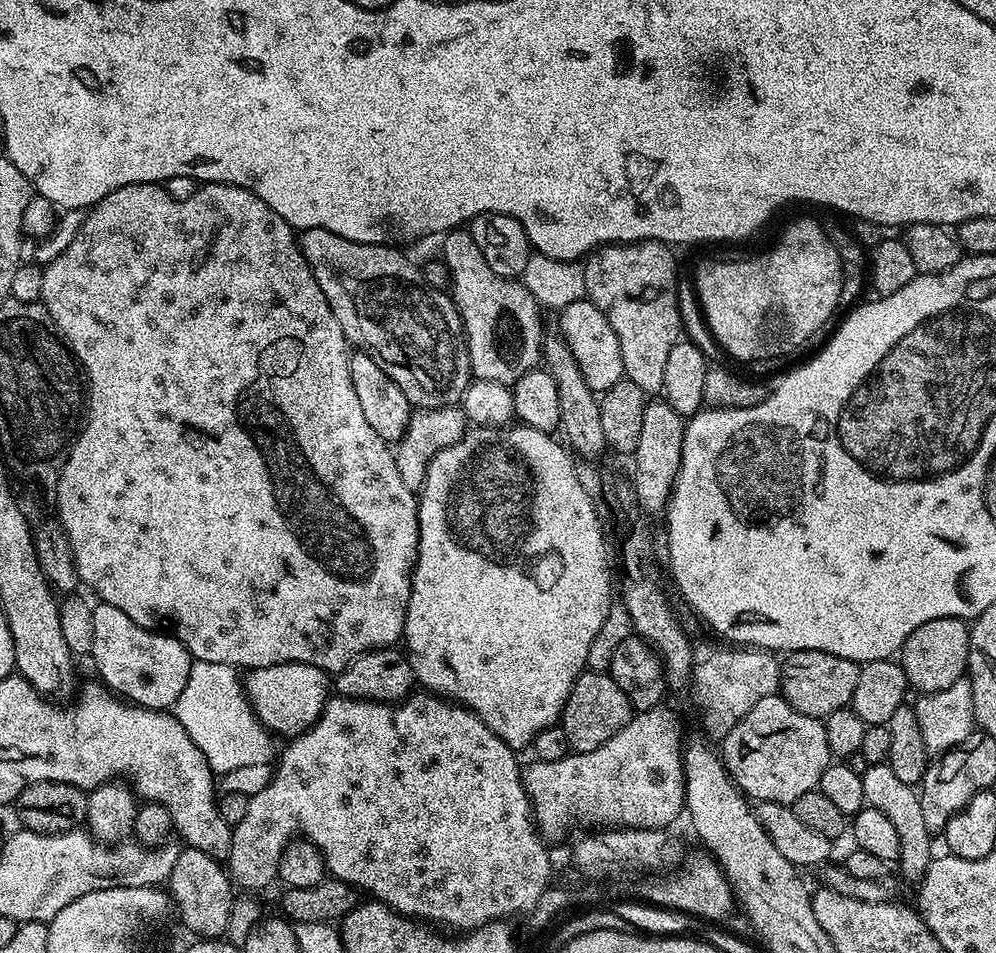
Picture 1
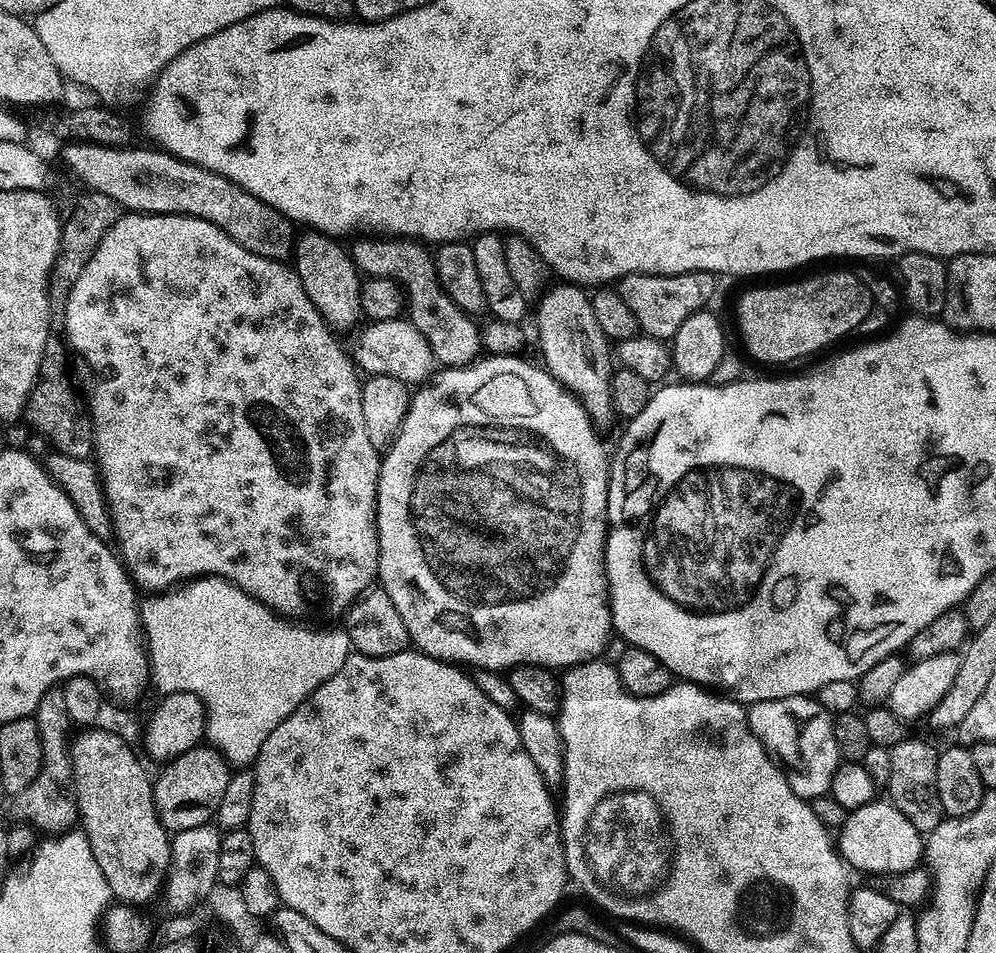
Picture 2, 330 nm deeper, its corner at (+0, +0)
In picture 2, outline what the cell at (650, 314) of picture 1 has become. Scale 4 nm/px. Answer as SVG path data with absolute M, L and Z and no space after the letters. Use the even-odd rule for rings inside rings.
M635 272L622 276L618 281L618 291L622 302L630 306L630 314L638 322L640 332L668 342L676 335L678 326L690 318L690 314L701 311L704 304L716 292L717 277L711 272L683 272L673 276L651 276L645 272Z

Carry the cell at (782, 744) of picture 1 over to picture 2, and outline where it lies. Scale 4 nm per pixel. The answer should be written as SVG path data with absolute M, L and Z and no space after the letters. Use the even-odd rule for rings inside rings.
M808 694L763 700L747 705L747 709L750 730L754 730L768 757L783 770L790 790L809 802L815 796L825 795L831 789L832 775L842 762L835 741L833 713Z

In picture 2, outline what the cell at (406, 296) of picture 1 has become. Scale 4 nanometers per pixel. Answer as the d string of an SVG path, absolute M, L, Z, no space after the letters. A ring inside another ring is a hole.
M71 142L65 143L62 149L65 166L85 184L83 187L114 198L114 202L118 202L121 209L153 216L181 215L202 218L221 228L227 236L234 238L234 242L238 242L238 246L242 246L250 254L258 254L262 258L281 262L289 259L290 249L294 244L294 231L292 232L294 224L287 216L274 210L274 206L262 202L245 188L239 188L234 181L228 180L222 174L214 174L197 164L188 164L159 147L136 147L108 147L87 142Z

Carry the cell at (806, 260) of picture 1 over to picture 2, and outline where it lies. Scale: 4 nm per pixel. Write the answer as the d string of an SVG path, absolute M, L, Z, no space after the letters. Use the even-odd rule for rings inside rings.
M849 270L824 272L821 276L808 276L773 288L752 288L741 294L736 316L749 354L764 364L784 364L787 360L800 360L811 352L820 352L843 336L853 335L873 307L867 287L855 271Z

